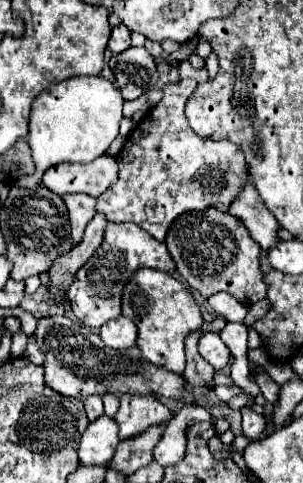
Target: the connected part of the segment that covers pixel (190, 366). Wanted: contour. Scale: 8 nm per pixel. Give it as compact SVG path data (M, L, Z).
M196 330L196 334L190 334L188 340L186 340L186 370L184 370L184 378L192 386L202 386L202 384L212 386L214 368L208 366L208 362L198 354L200 336L202 336L202 332Z

